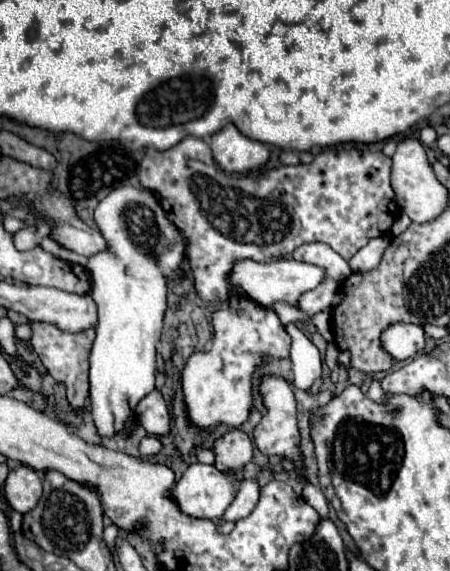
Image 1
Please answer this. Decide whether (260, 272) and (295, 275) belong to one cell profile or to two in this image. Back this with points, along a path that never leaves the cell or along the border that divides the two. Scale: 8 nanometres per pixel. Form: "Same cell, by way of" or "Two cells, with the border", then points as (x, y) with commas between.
Same cell, by way of (278, 265)

